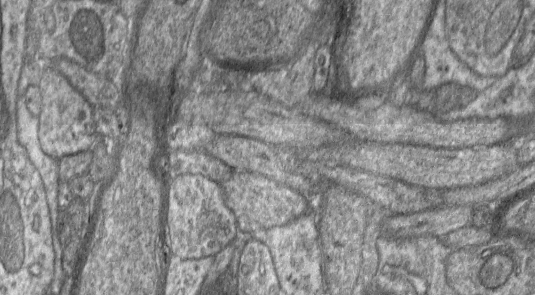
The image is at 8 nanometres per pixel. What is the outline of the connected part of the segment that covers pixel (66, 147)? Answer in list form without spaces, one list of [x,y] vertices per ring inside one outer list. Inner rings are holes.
[[[52,65],[44,69],[38,86],[42,99],[42,108],[38,116],[38,138],[43,152],[60,159],[66,155],[91,149],[98,140],[93,118],[94,107]]]

